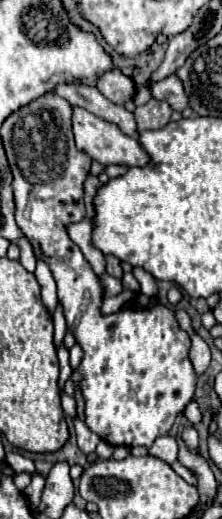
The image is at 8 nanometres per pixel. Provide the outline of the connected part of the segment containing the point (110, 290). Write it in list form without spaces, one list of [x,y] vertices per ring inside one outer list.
[[[102,274],[100,282],[102,282],[102,288],[104,288],[104,296],[116,296],[116,294],[122,292],[122,282],[112,278],[110,274]]]

